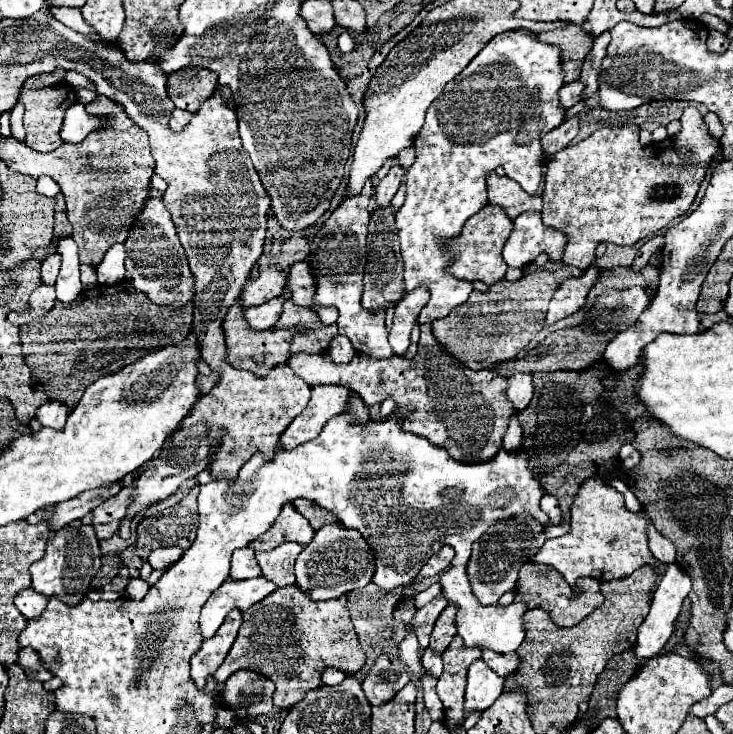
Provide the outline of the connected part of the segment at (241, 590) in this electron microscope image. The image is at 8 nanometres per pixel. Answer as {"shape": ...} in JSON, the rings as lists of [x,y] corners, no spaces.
{"shape":[[[249,578],[249,580],[225,580],[207,600],[207,604],[201,610],[199,618],[199,634],[203,640],[209,640],[219,626],[223,624],[225,616],[233,610],[239,608],[245,612],[249,606],[255,602],[263,600],[267,594],[271,594],[277,586],[269,582],[267,578]]]}

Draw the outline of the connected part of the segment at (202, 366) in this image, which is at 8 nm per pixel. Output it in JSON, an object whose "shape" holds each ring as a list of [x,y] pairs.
{"shape":[[[199,360],[197,370],[199,370],[199,376],[197,376],[199,392],[201,392],[201,394],[207,394],[207,392],[217,384],[217,374],[213,374],[213,372],[209,370],[209,366],[207,366],[203,360]]]}

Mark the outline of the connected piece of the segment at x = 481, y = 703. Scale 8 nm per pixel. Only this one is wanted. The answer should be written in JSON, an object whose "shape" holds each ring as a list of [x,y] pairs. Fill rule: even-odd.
{"shape":[[[481,658],[475,660],[469,666],[469,674],[467,674],[467,690],[465,690],[465,714],[471,710],[487,710],[503,692],[503,678],[497,676]]]}

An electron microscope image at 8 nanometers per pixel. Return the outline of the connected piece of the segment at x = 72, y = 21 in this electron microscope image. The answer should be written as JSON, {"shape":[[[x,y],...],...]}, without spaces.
{"shape":[[[51,8],[51,14],[53,14],[59,22],[63,22],[65,26],[71,26],[75,32],[79,32],[79,34],[83,34],[83,36],[97,38],[97,32],[93,32],[93,28],[91,28],[87,22],[83,22],[81,10],[77,10],[77,8]]]}

